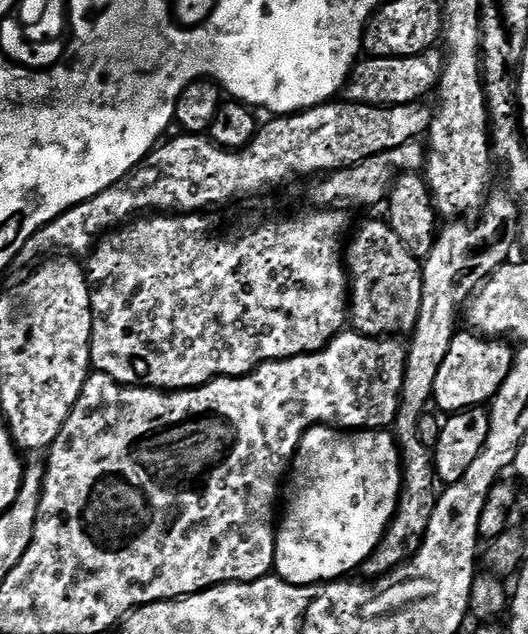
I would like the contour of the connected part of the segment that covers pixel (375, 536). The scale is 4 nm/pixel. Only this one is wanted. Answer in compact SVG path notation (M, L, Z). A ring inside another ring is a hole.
M315 425L304 433L300 440L300 446L296 456L292 459L290 466L290 485L292 481L292 502L288 510L283 510L282 520L276 530L276 563L274 566L275 576L281 577L292 585L319 585L325 581L338 581L347 578L349 575L363 566L365 559L378 547L378 543L388 532L388 525L396 514L396 504L400 502L400 488L404 486L404 469L400 465L400 447L396 444L395 436L383 429L358 429L345 431L331 425Z

